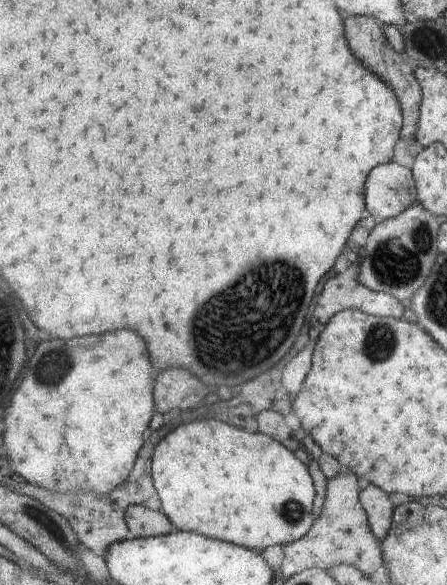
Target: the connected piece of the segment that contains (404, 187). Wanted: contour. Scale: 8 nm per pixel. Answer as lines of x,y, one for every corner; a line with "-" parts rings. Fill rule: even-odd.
393,162
372,169
365,191
366,211
380,221
397,218
419,199
413,170

